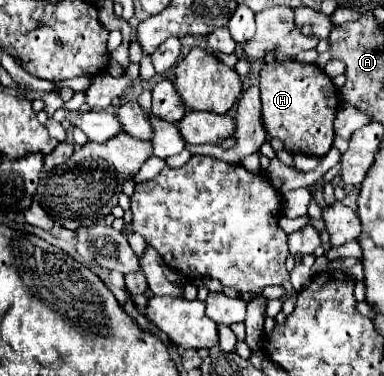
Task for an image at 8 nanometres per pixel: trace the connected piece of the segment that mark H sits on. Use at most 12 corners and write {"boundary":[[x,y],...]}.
{"boundary":[[264,65],[266,133],[324,157],[338,91],[322,69]]}

